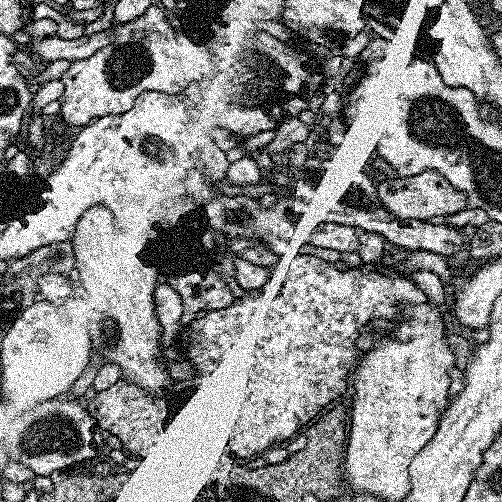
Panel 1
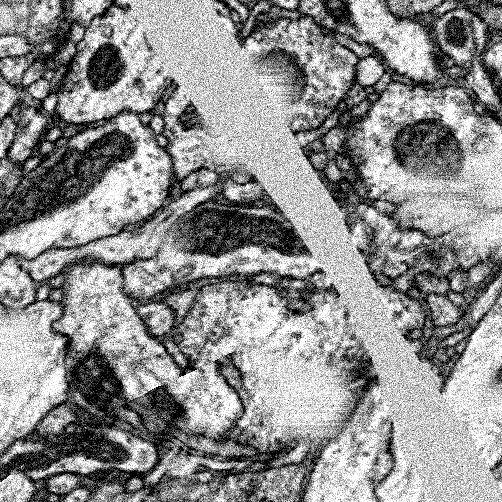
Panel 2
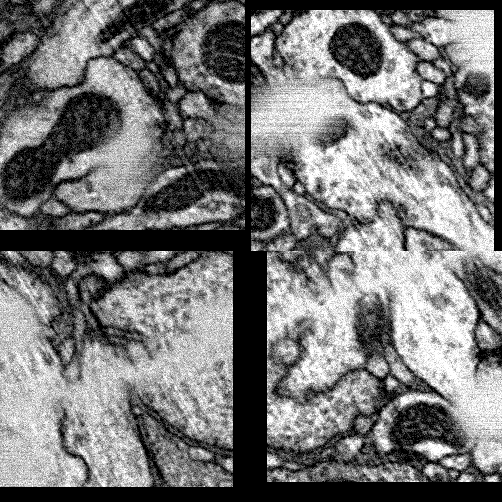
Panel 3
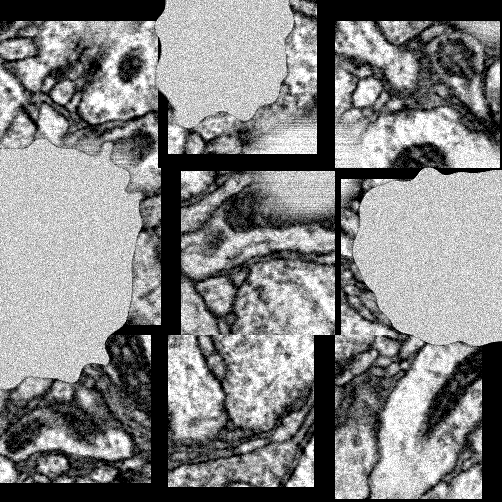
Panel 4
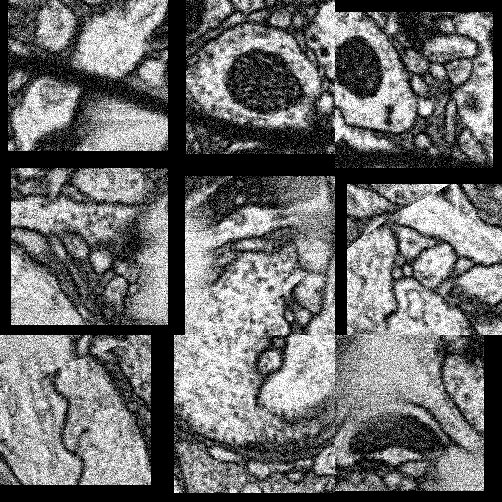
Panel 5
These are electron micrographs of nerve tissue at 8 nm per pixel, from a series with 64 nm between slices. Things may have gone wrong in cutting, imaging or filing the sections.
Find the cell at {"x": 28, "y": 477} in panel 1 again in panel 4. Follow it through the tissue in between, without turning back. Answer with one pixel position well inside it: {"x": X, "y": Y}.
{"x": 53, "y": 466}

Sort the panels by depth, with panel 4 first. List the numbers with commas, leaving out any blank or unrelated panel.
4, 2, 5, 3, 1

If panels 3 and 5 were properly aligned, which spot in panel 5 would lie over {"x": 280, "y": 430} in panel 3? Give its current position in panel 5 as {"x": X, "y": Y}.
{"x": 269, "y": 438}

